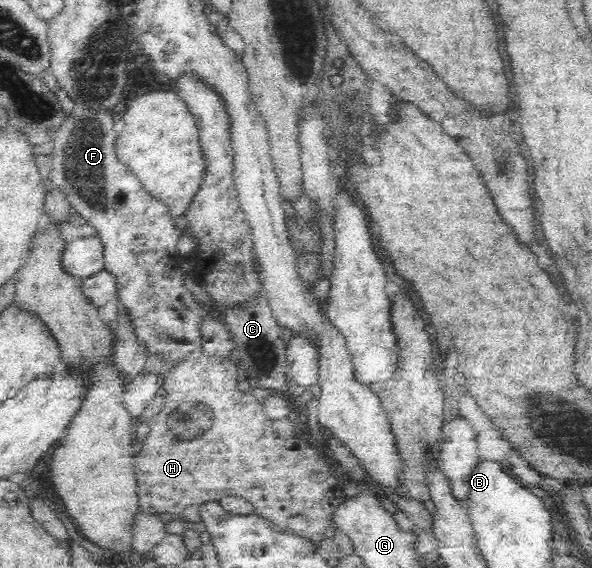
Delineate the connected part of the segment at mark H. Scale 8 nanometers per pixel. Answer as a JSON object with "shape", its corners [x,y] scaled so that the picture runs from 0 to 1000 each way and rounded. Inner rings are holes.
{"shape":[[[340,620],[324,621],[307,629],[292,643],[287,643],[274,658],[275,680],[282,688],[277,702],[277,717],[252,741],[253,761],[242,778],[240,790],[231,798],[223,820],[228,831],[231,849],[231,879],[235,900],[248,905],[267,907],[277,901],[309,910],[316,919],[338,919],[340,908],[336,903],[338,891],[346,884],[370,884],[375,877],[402,875],[417,880],[427,891],[427,905],[436,910],[448,912],[471,931],[486,935],[507,947],[515,947],[520,952],[529,952],[535,958],[549,949],[547,937],[551,930],[563,924],[564,896],[581,884],[584,870],[571,854],[568,842],[561,836],[557,813],[551,813],[544,796],[535,792],[532,785],[524,783],[515,771],[486,771],[486,785],[480,789],[480,775],[470,771],[459,755],[459,741],[446,725],[444,710],[431,708],[419,699],[417,690],[405,685],[407,674],[407,644],[399,643],[385,630],[365,630],[345,625]]]}

